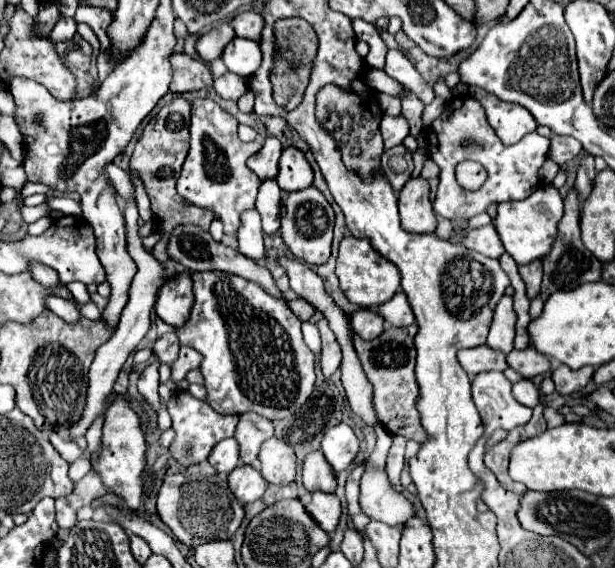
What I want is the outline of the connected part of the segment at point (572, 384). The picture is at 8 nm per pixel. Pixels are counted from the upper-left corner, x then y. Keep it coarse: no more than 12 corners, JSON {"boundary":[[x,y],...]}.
{"boundary":[[568,365],[552,371],[558,395],[584,389],[592,367],[572,371]]}

